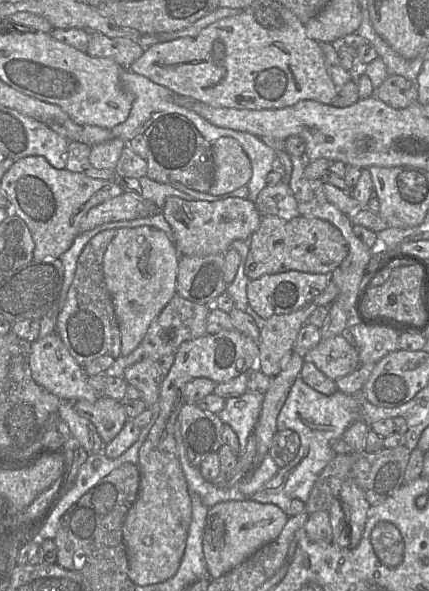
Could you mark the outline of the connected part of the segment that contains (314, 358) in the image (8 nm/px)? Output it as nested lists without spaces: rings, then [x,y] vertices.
[[[347,333],[324,336],[304,358],[304,362],[305,360],[310,360],[334,381],[351,374],[361,365],[359,354]]]

